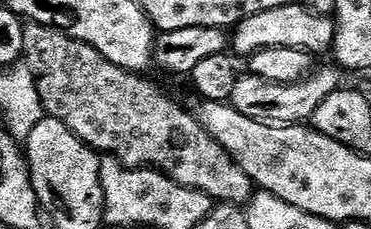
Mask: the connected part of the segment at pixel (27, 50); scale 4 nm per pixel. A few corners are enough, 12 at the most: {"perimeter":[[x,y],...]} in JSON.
{"perimeter":[[24,24],[44,114],[243,207],[247,172],[147,75]]}

